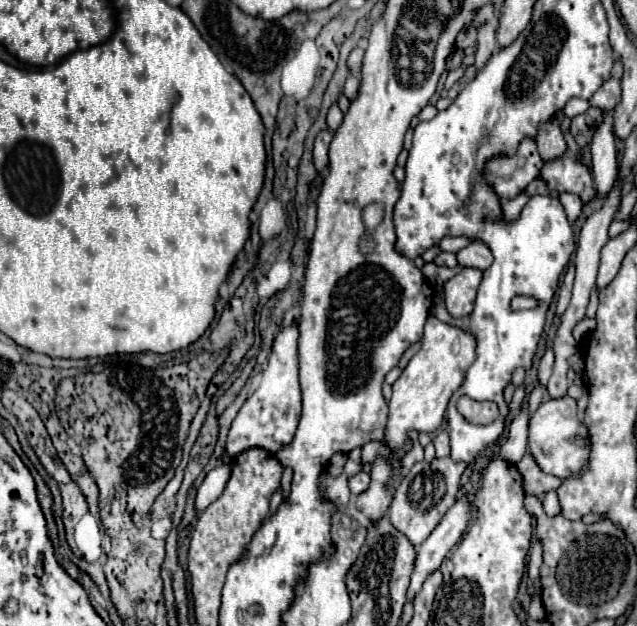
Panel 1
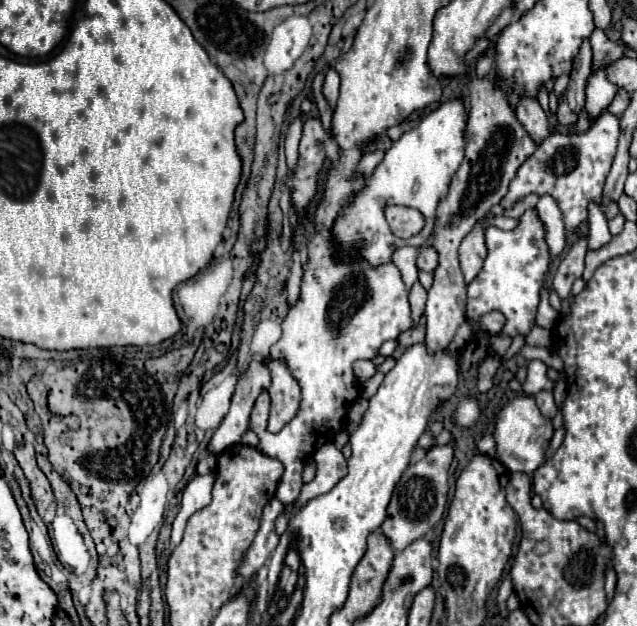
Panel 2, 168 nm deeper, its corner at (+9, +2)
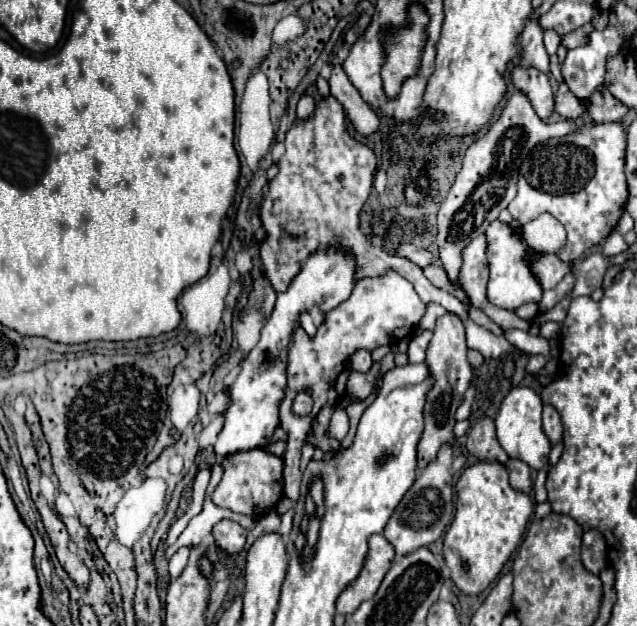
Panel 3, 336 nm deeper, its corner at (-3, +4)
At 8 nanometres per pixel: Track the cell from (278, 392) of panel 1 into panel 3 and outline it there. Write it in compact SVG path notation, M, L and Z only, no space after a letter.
M300 392L296 396L296 400L294 400L294 412L300 414L300 416L304 416L304 414L310 414L310 410L312 410L312 398L310 398L310 394L308 392Z

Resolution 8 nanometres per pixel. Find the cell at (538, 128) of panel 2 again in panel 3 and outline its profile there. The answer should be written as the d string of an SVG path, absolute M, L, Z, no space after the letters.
M516 66L512 70L512 82L518 90L522 90L528 96L532 108L540 118L548 118L552 114L554 102L552 102L552 88L550 88L548 74L536 68Z

